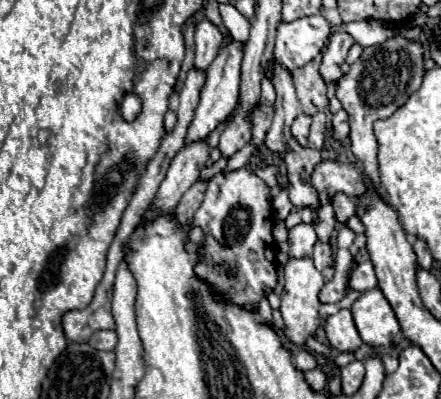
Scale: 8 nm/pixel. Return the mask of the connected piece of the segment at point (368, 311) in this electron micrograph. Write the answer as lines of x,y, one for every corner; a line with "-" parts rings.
370,289
370,291
364,291
362,297
358,297
352,305
352,315
354,315
354,321
356,321
356,329
362,337
364,343
372,345
372,347
390,347
392,339
400,333
400,325
398,325
398,319
390,307
390,303
386,301
386,297
382,295
380,289

